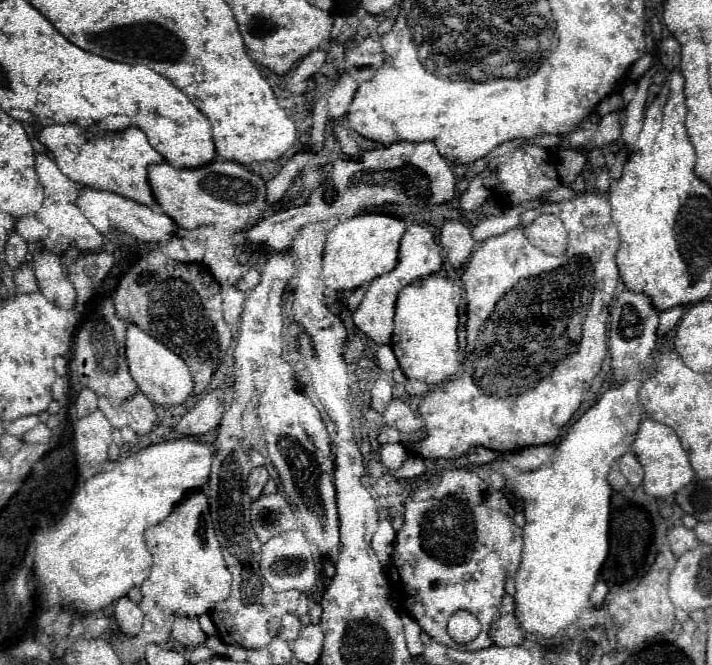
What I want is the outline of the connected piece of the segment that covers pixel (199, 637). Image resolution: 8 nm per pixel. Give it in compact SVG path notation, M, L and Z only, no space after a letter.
M181 615L181 617L175 619L171 635L185 647L195 647L205 639L205 633L201 631L197 619L195 617L187 617L187 615Z

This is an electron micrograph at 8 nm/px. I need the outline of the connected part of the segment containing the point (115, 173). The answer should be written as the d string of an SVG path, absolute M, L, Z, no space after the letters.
M47 125L39 131L39 141L53 151L53 161L63 175L69 175L75 183L101 187L125 195L137 203L151 205L151 189L147 183L147 167L161 161L161 155L147 143L141 129L129 127L123 131L107 132L104 137L93 137L77 125Z

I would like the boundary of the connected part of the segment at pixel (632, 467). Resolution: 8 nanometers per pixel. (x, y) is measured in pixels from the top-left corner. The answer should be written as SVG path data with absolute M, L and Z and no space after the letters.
M627 451L625 455L621 455L621 459L617 461L617 467L619 467L621 475L625 475L625 479L627 479L627 483L631 487L639 487L641 485L643 471L641 471L641 465L639 465L637 457L631 451Z

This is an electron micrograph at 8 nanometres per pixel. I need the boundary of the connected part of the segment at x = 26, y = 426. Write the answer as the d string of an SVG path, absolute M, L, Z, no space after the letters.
M27 415L27 417L19 417L11 423L5 425L5 431L9 431L9 435L17 435L17 437L23 437L29 429L33 429L35 425L39 423L39 419L35 415Z

